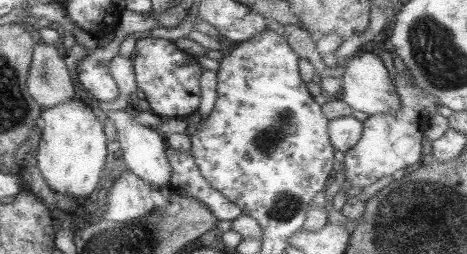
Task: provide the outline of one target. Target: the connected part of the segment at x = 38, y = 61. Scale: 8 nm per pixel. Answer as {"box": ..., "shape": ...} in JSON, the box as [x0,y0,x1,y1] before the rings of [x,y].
{"box":[26,44,73,109],"shape":[[[34,44],[26,89],[43,109],[73,99],[73,82],[58,45]]]}

